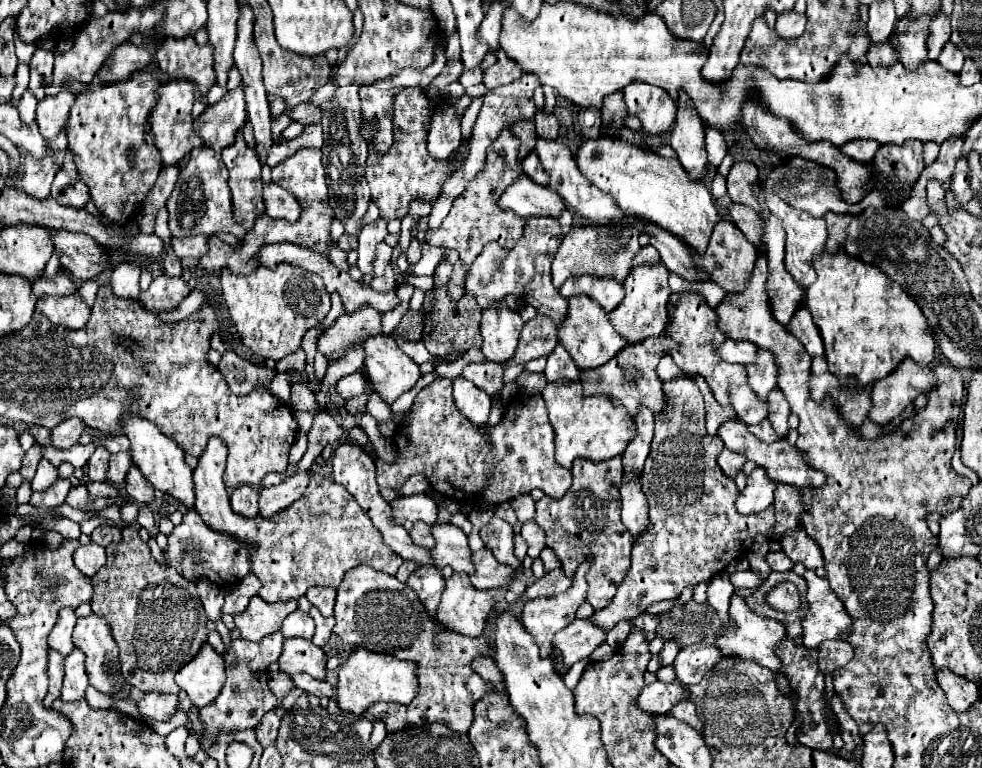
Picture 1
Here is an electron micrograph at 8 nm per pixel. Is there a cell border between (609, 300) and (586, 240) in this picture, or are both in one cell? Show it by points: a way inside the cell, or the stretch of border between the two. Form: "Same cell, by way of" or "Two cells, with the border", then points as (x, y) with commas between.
Two cells, with the border (559, 290), (569, 279), (582, 277), (585, 275), (590, 275), (594, 278), (613, 278), (616, 279), (619, 283), (623, 283)

